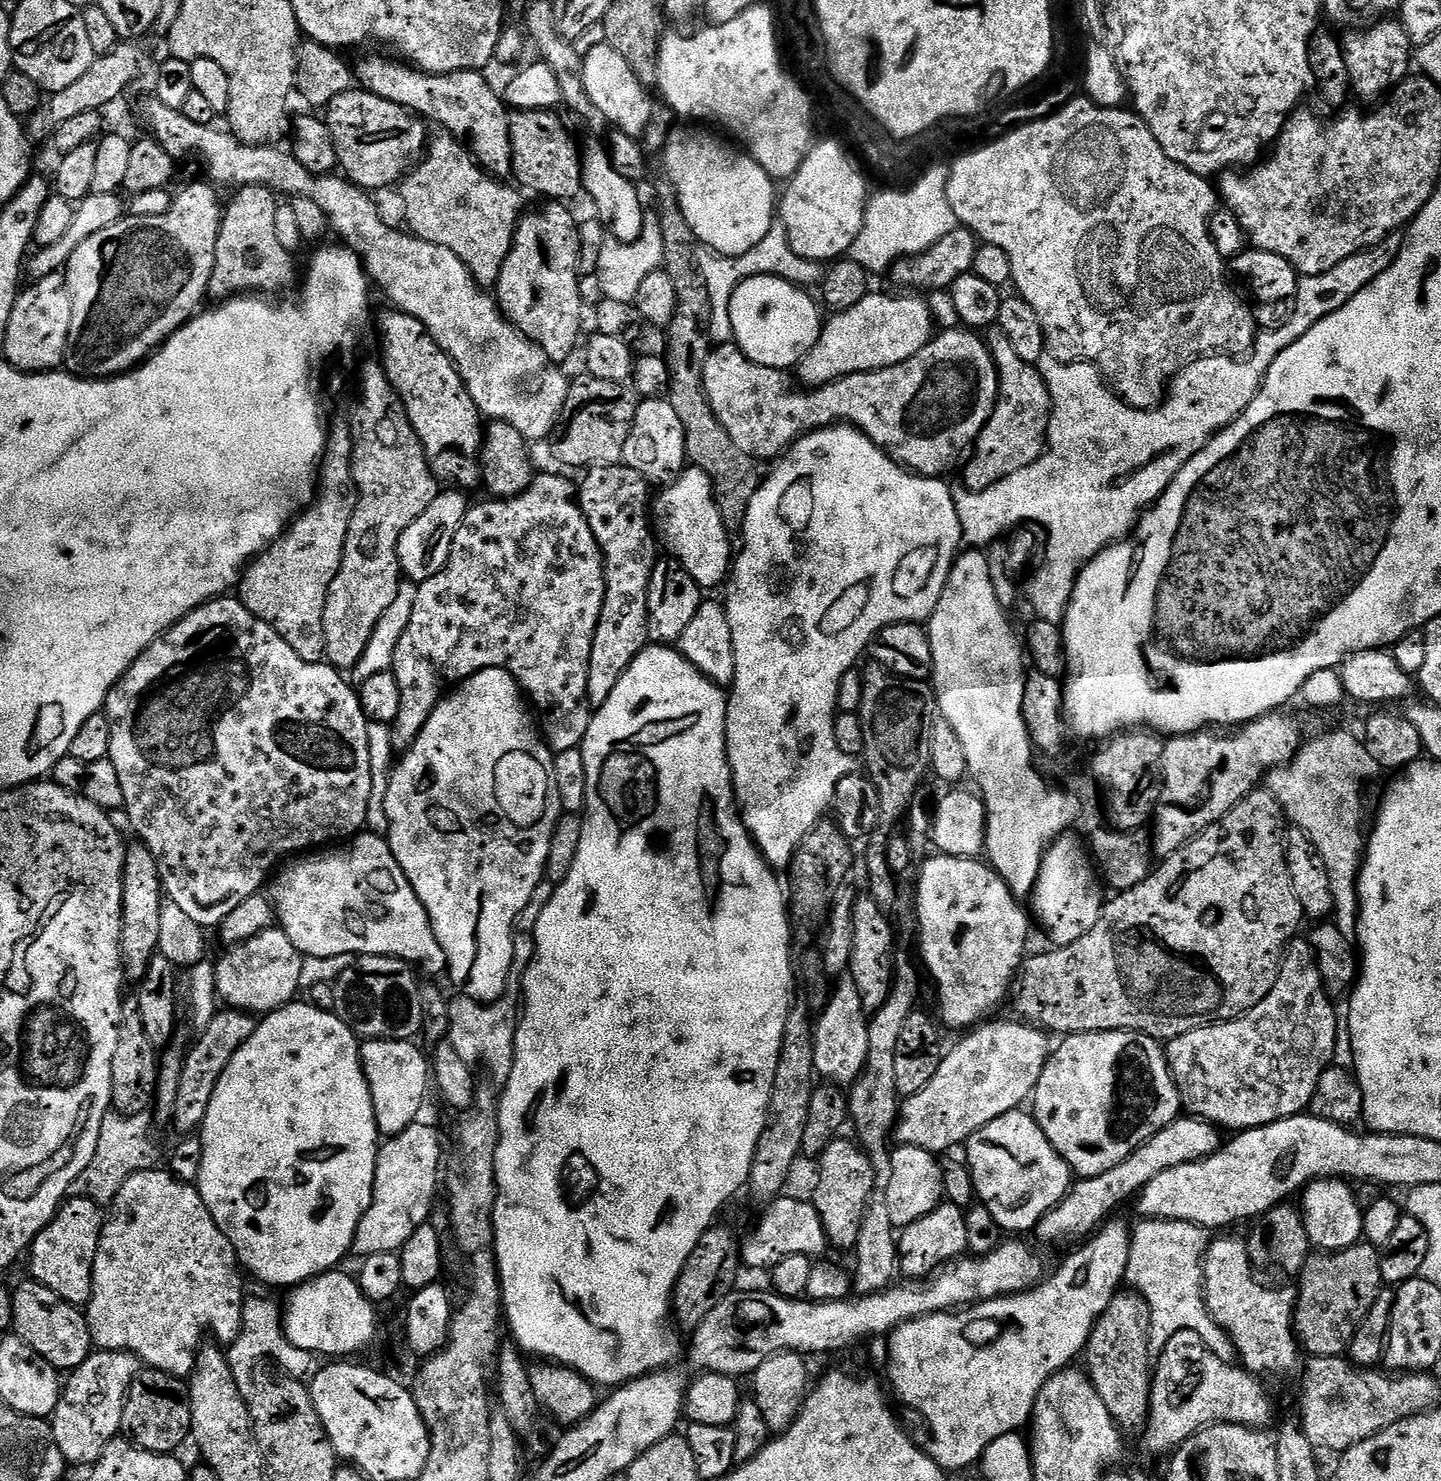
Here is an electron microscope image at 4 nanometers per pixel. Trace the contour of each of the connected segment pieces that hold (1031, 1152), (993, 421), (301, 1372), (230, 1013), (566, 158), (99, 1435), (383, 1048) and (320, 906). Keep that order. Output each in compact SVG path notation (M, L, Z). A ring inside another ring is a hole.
M1017 1110L994 1118L966 1142L972 1187L979 1203L990 1210L994 1222L1008 1234L1031 1233L1048 1211L1058 1207L1072 1191L1074 1173L1058 1154L1035 1115Z
M1000 330L996 337L991 337L990 347L1000 369L1000 399L963 469L962 482L970 492L986 490L1039 460L1046 451L1048 424L1052 420L1052 395L1048 392L1048 382L1041 369L1018 356L1007 331Z
M249 1295L245 1299L240 1333L238 1338L232 1341L226 1355L230 1370L234 1374L234 1382L242 1393L247 1393L251 1389L254 1366L263 1360L275 1364L280 1371L297 1378L304 1378L304 1375L307 1377L313 1371L313 1353L302 1350L298 1346L294 1346L294 1342L290 1342L281 1305L279 1308L274 1301L267 1300L264 1296Z
M220 1010L210 1022L207 1029L199 1033L200 1041L193 1046L184 1057L184 1069L182 1070L182 1082L178 1086L178 1102L174 1125L180 1134L192 1134L203 1125L210 1102L214 1098L226 1066L234 1058L234 1054L246 1041L251 1038L256 1029L258 1020L255 1015L239 1010Z
M552 110L543 112L513 111L508 117L510 142L512 143L512 170L515 183L521 189L529 188L540 196L549 196L552 202L569 202L581 195L584 186L582 152L564 129L562 121Z
M96 1350L69 1375L72 1377L63 1385L60 1401L50 1417L54 1442L58 1442L58 1450L62 1450L69 1465L95 1465L103 1456L107 1444L121 1435L124 1400L141 1368L141 1361L129 1352Z
M364 1040L360 1061L370 1086L376 1124L385 1137L391 1138L421 1119L424 1095L430 1092L430 1060L416 1049L411 1040Z
M360 834L347 846L337 848L340 848L337 852L324 850L319 854L293 859L287 865L289 868L285 867L275 877L276 885L274 880L270 899L276 910L279 927L290 938L290 942L294 942L296 949L305 957L330 958L347 952L355 953L357 957L394 956L397 960L407 960L413 966L421 964L432 976L443 973L448 967L448 959L434 934L426 906L394 858L387 839L380 834Z

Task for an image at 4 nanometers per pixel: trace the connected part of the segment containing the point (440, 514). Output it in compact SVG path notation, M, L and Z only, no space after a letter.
M441 491L429 509L402 534L397 552L400 567L407 579L409 576L410 579L416 580L415 582L423 582L434 578L451 560L452 548L456 545L456 535L464 527L470 507L470 501L464 497L467 495L463 491L452 491L456 492Z

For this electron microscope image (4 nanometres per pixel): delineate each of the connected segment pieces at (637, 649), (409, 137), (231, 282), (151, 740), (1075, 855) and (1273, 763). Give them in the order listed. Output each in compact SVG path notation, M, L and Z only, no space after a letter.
M623 463L593 466L587 469L585 476L588 477L584 485L581 483L578 488L578 500L581 507L586 509L593 530L598 533L604 557L610 565L607 573L608 594L596 631L588 675L588 700L599 706L610 698L614 686L618 686L624 677L624 671L650 643L648 595L652 590L652 580L658 575L656 563L660 560L661 545L657 533L651 532L654 516L650 505L654 496L648 493L650 481L645 476Z
M353 90L342 94L327 109L326 123L332 141L336 147L336 158L343 175L358 188L388 188L391 184L399 185L410 169L423 157L426 151L425 121L411 113L407 108L398 106L381 96L375 96L367 90Z
M249 184L237 192L240 193L233 198L232 205L229 208L227 205L222 212L214 274L208 283L208 296L216 302L241 294L280 292L296 280L293 253L278 238L277 193L262 184Z
M221 598L195 608L174 627L166 629L109 692L106 715L112 723L112 742L108 759L114 770L118 770L118 780L122 782L123 811L128 812L133 830L156 859L163 895L204 930L215 929L226 914L246 902L246 898L257 895L263 889L260 887L264 883L267 885L273 873L281 867L280 860L287 861L297 854L331 845L328 844L331 840L347 841L365 831L371 794L372 732L357 689L351 688L340 676L343 675L327 662L311 664L304 661L271 624L259 620L239 599Z
M1065 834L1045 852L1039 878L1032 891L1034 910L1055 947L1072 945L1094 928L1106 903L1101 877L1089 847L1073 834Z
M1277 710L1261 716L1258 720L1235 729L1233 736L1204 736L1208 734L1189 734L1169 739L1162 754L1162 774L1164 789L1160 804L1154 817L1154 852L1157 857L1172 856L1183 848L1189 840L1196 839L1211 824L1216 824L1238 802L1242 802L1265 779L1273 768L1280 768L1292 761L1302 745L1300 728L1292 716L1283 716Z

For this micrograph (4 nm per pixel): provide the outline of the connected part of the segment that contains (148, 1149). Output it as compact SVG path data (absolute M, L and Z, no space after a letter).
M140 1113L136 1116L115 1116L108 1115L102 1122L102 1134L98 1138L98 1150L94 1154L94 1158L90 1162L90 1166L86 1166L86 1170L82 1170L82 1174L72 1184L71 1195L76 1198L87 1198L96 1201L101 1206L111 1205L116 1199L118 1190L129 1180L136 1172L149 1171L153 1169L160 1156L158 1152L158 1144L154 1134L154 1120L149 1113Z

